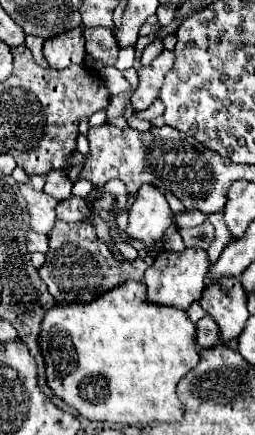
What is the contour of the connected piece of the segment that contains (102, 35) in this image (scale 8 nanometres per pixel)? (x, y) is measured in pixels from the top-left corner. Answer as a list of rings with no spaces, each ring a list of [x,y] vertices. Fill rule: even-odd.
[[[83,27],[83,35],[87,41],[87,55],[103,65],[114,66],[120,48],[111,29],[105,27]]]

